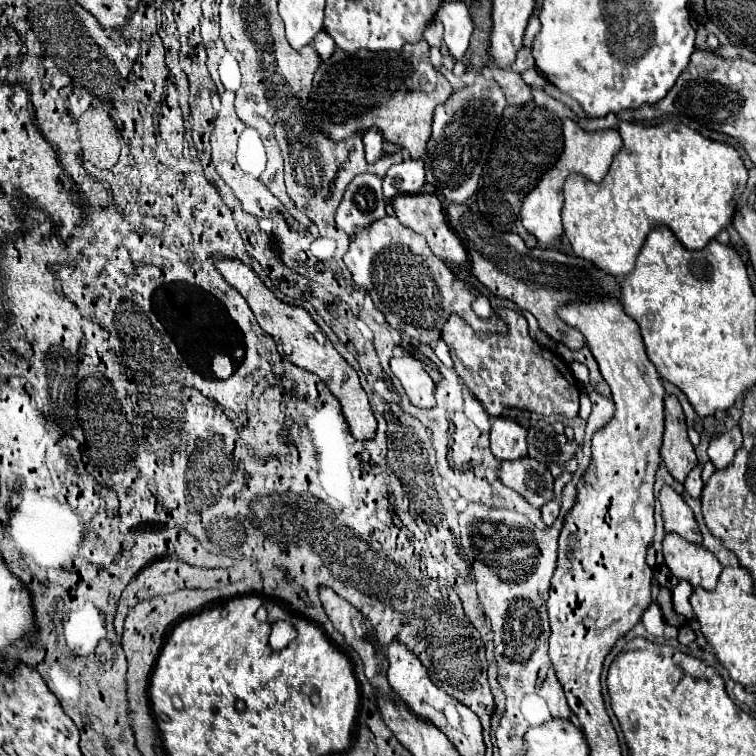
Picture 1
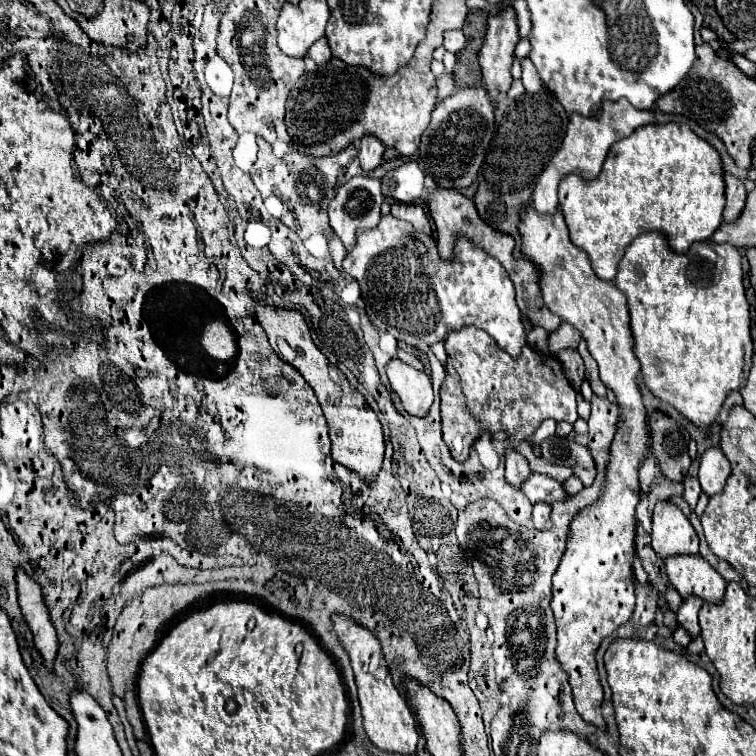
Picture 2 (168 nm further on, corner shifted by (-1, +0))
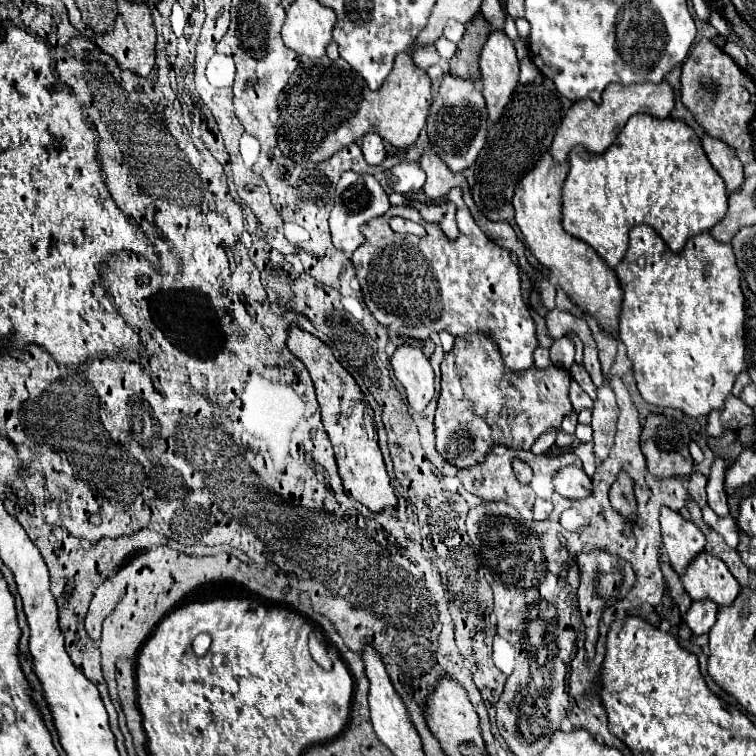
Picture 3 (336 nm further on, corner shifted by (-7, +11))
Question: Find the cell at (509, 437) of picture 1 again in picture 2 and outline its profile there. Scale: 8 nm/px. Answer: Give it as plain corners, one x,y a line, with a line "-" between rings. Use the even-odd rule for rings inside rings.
506,450
506,482
512,484
514,488
520,488
520,484
526,482
526,478
530,476
530,466
526,464
524,456
518,456
518,452
514,450

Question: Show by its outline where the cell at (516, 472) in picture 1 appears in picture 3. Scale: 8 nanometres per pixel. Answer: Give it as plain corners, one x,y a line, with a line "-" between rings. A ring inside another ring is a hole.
564,467
552,479
554,491
566,499
582,499
592,491
592,483
586,473
578,467

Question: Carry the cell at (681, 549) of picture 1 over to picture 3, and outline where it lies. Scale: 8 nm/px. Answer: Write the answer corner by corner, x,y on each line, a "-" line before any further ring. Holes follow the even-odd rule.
706,551
688,565
680,581
692,599
712,599
718,605
732,605
740,591
740,585
728,567

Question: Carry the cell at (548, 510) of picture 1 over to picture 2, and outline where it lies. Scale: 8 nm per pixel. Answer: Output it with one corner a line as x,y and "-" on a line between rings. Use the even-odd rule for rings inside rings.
534,504
534,510
532,510
532,522
538,530
544,528
546,520
550,518
550,506
548,504

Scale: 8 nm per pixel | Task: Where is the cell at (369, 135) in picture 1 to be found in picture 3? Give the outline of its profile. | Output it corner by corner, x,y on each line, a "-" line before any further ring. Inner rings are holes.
368,133
368,135
362,139
360,147
362,147
362,153
364,153
364,157
366,157
366,161
368,161
370,165
378,165
378,163
382,163
384,157
386,157
384,141
380,139
378,133

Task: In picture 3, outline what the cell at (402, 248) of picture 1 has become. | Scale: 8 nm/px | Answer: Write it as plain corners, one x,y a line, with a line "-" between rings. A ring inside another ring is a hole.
452,189
446,197
456,205
456,223
460,229
460,235
450,241
440,225
431,224
418,215
416,209
410,207
390,207
382,217
376,217
364,225
364,237
366,241
354,251
352,265
356,269
356,277
362,285
364,301
378,323
382,323
386,329
394,331
400,337
412,337
412,339
426,339
426,333
430,331
448,331
454,337
484,331
494,337
494,341
500,347
504,363
512,371
524,371
534,365
532,353
538,347
536,341
536,327
530,317
530,311
522,299
520,291
520,277
518,277
518,265
512,259
512,253
508,249
502,249
494,241
486,237
486,233
472,221
470,209
464,205
460,189
-
400,216
421,224
427,231
426,237
416,235
400,235
390,229
390,219

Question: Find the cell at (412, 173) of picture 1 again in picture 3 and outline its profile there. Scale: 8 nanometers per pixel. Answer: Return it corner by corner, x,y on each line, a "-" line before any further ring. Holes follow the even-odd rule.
400,161
398,165
394,165
392,169
380,175
380,185
388,195
390,193
400,193
400,195
416,193
422,189
424,181
426,181
424,171
414,161

